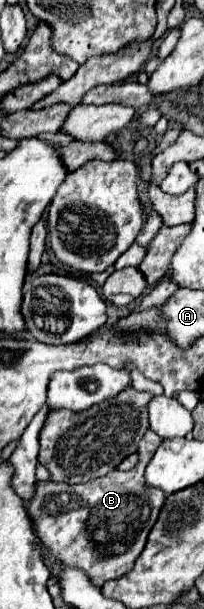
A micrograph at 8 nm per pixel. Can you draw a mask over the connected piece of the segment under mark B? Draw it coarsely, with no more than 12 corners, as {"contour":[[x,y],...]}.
{"contour":[[145,463],[27,503],[47,557],[99,587],[133,569],[165,501]]}

